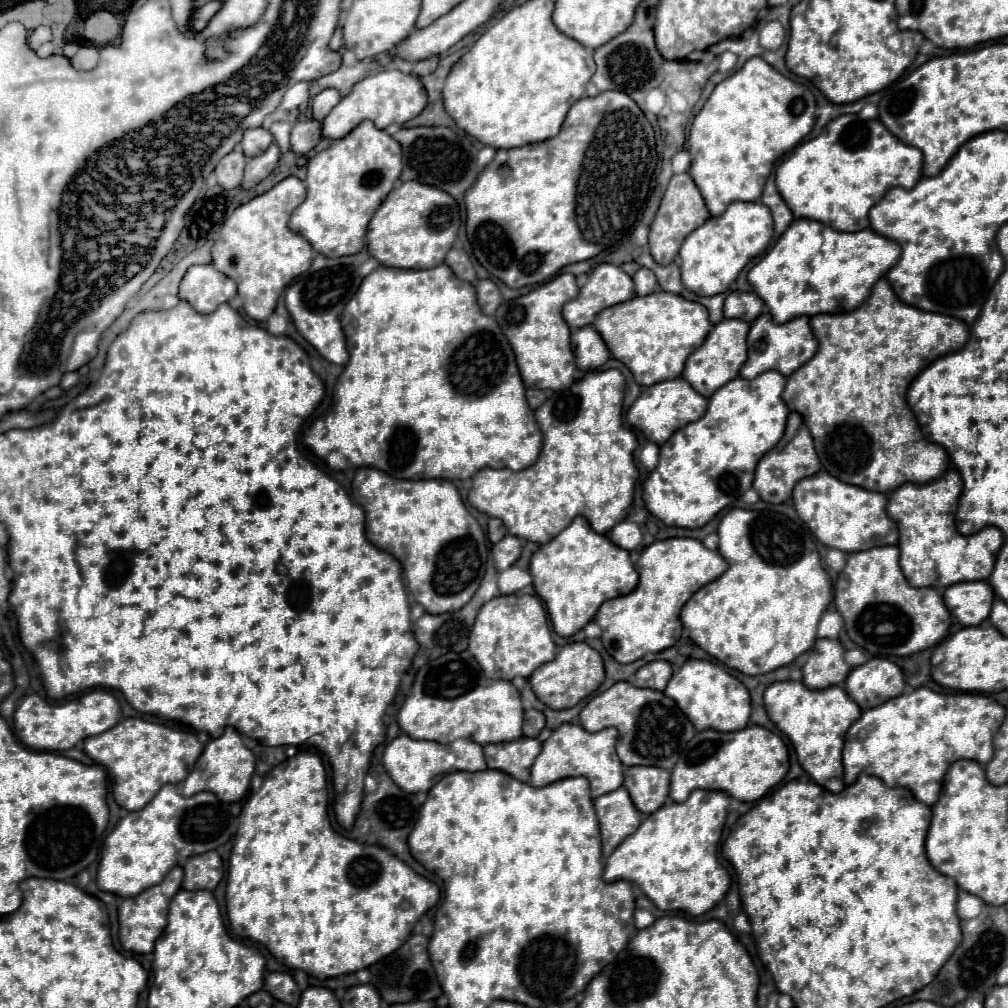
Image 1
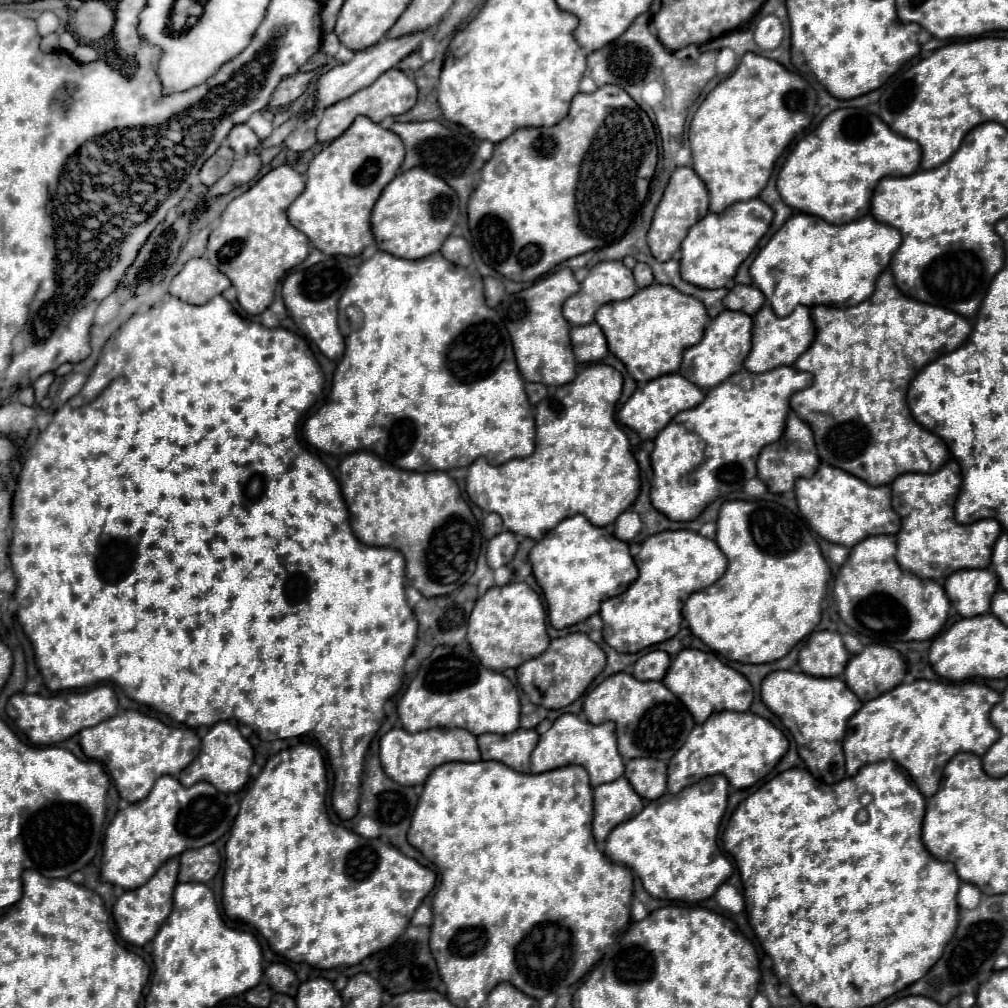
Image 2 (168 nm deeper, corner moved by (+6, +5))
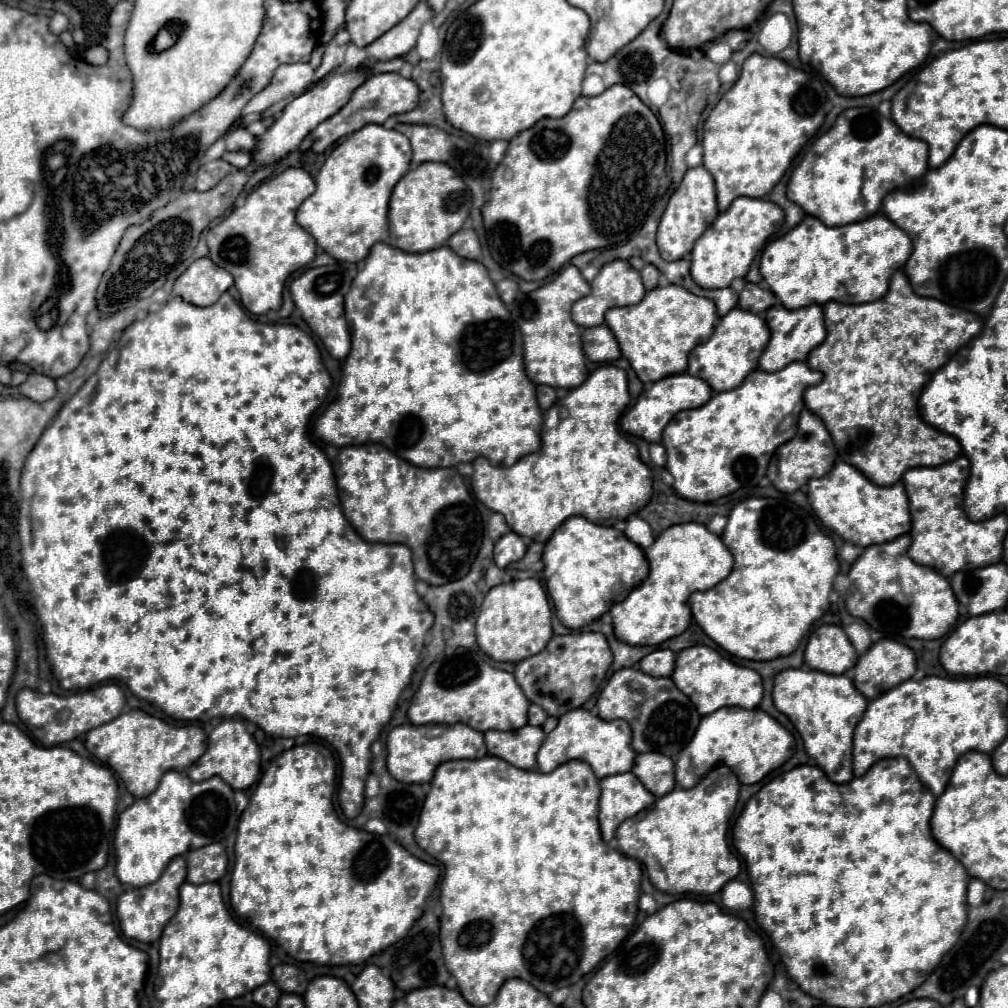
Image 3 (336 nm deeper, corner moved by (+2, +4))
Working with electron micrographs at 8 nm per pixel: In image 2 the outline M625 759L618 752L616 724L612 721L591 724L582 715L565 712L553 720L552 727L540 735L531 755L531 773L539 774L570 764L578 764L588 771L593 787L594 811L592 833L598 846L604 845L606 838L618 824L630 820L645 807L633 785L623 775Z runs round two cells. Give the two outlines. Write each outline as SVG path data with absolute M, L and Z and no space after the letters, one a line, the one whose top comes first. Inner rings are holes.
M565 712L565 714L558 716L556 720L553 720L552 727L547 732L540 735L538 745L532 751L530 772L539 774L562 766L578 764L588 771L590 784L592 787L596 787L599 784L605 784L621 777L625 773L625 761L621 753L618 752L616 724L614 722L608 721L603 722L603 724L591 724L582 715Z
M624 775L593 787L593 800L592 833L598 846L604 845L618 824L636 817L645 807L645 800Z

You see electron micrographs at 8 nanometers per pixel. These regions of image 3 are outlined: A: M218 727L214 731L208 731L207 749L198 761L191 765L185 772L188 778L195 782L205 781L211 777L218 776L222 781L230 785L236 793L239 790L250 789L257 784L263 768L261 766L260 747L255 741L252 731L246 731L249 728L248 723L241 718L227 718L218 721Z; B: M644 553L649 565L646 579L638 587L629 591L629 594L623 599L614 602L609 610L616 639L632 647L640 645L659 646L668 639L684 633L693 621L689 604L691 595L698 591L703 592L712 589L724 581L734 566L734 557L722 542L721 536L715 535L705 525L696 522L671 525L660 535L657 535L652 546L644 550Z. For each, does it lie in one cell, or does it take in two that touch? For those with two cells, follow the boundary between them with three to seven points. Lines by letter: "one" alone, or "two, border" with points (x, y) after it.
A: one
B: one

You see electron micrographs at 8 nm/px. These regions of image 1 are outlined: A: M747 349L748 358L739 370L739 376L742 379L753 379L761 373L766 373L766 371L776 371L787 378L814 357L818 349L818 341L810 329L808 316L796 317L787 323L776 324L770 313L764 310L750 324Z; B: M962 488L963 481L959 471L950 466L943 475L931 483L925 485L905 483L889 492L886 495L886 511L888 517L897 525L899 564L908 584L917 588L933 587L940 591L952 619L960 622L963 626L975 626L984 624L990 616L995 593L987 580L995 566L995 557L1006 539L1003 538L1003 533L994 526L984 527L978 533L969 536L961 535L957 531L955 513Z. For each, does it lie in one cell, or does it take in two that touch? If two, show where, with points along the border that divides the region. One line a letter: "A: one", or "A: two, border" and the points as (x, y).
A: one
B: two, border (986, 581), (968, 580), (955, 582), (949, 584), (941, 592)

